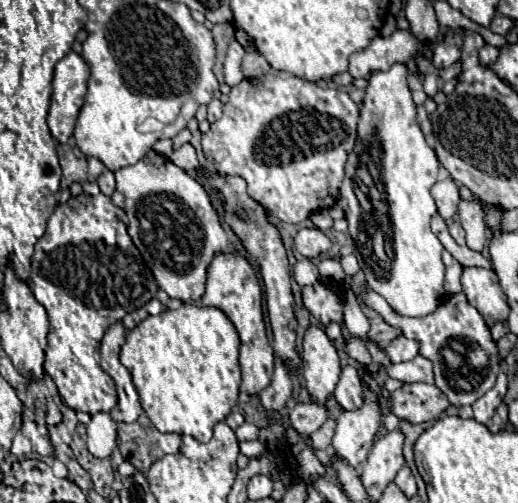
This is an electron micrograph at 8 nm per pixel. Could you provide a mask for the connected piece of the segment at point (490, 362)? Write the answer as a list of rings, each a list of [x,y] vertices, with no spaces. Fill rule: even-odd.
[[[368,285],[364,295],[358,295],[358,301],[376,309],[390,325],[400,327],[404,337],[416,339],[420,343],[420,355],[434,363],[434,379],[436,387],[448,397],[448,401],[456,407],[472,405],[486,391],[494,387],[494,381],[500,373],[498,345],[490,335],[490,327],[484,323],[484,317],[464,299],[464,293],[446,295],[440,301],[440,307],[432,311],[432,315],[424,317],[402,317],[392,311],[382,295],[376,295]]]

